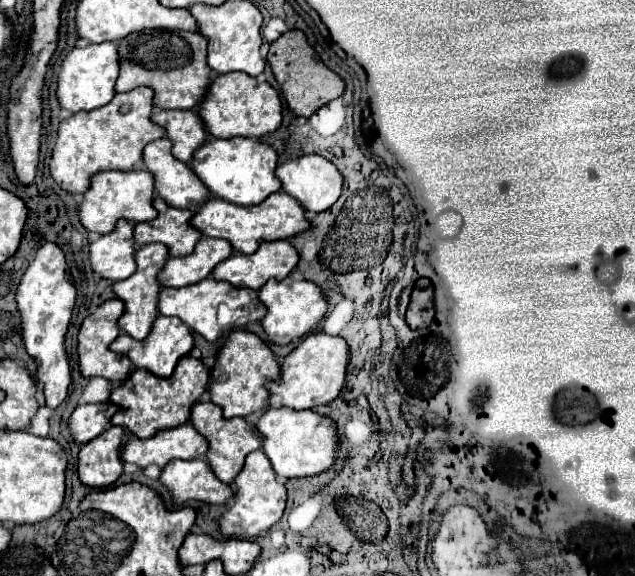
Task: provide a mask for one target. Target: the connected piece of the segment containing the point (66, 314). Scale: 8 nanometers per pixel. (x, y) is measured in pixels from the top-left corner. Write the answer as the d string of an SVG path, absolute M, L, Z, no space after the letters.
M45 242L19 282L17 306L21 312L23 342L27 352L39 362L37 380L45 386L45 400L49 408L57 408L65 400L67 386L71 382L71 368L65 354L65 334L69 330L75 298L77 288L67 272L63 250L53 242Z

